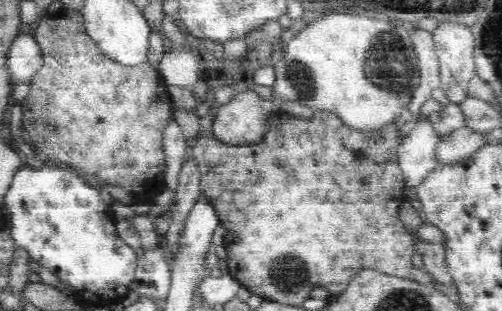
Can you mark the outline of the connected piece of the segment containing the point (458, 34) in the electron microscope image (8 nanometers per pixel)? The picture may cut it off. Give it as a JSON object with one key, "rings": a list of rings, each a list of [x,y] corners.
{"rings":[[[449,19],[439,21],[437,28],[432,32],[436,53],[440,64],[440,75],[442,88],[445,91],[449,102],[463,102],[467,96],[467,84],[476,74],[476,38],[468,25],[464,23],[450,22]]]}

